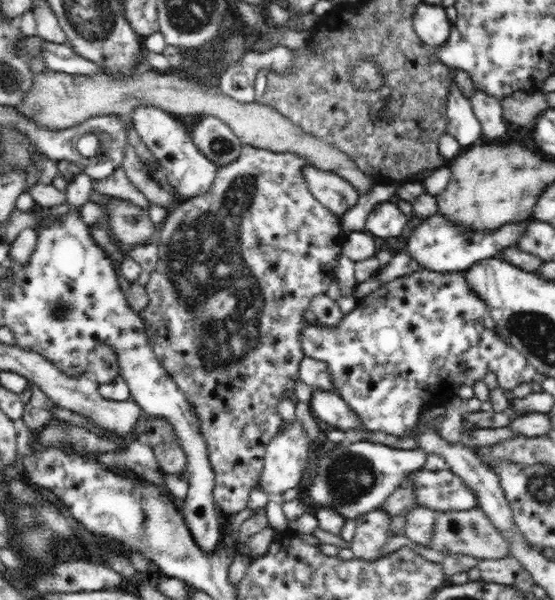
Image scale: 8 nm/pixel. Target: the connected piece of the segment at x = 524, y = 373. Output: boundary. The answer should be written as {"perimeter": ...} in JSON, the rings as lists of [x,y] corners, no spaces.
{"perimeter":[[[422,269],[383,284],[379,289],[358,302],[356,309],[353,309],[348,315],[344,315],[339,325],[335,328],[327,325],[317,326],[305,321],[300,331],[300,340],[301,349],[305,357],[312,357],[317,361],[324,361],[326,363],[334,389],[347,402],[347,405],[355,412],[355,415],[357,415],[367,430],[379,431],[379,433],[387,433],[387,435],[393,435],[397,439],[403,439],[405,433],[409,429],[413,429],[413,425],[417,423],[419,415],[425,409],[445,407],[449,399],[453,395],[457,395],[457,390],[461,384],[467,384],[472,387],[477,380],[485,377],[488,370],[493,371],[497,375],[500,387],[509,390],[515,389],[521,383],[529,383],[537,379],[539,371],[528,363],[527,358],[520,351],[517,351],[509,343],[505,342],[500,335],[497,330],[496,321],[492,318],[487,305],[469,288],[464,272],[435,272]]]}

